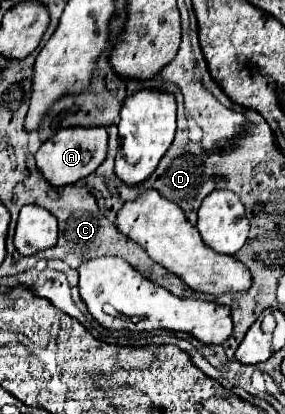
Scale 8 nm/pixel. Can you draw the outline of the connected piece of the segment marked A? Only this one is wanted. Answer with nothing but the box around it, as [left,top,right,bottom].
[36,126,108,186]

